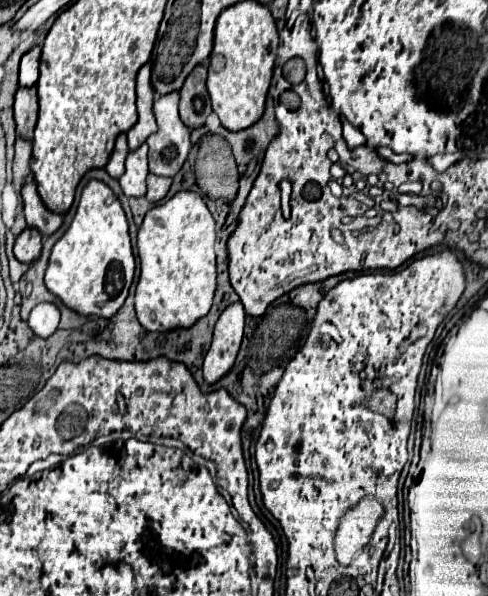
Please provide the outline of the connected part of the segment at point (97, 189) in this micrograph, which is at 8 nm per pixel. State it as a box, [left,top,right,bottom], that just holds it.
[45,180,135,316]

